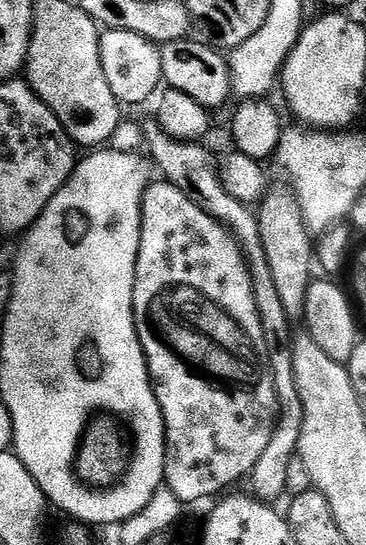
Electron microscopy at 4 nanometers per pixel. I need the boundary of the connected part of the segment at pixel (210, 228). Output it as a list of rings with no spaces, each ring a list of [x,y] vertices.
[[[156,179],[156,180],[153,180],[153,181],[152,181],[152,182],[151,182],[151,184],[149,184],[149,187],[148,187],[148,189],[147,189],[147,190],[146,190],[146,191],[145,191],[145,193],[144,193],[144,202],[143,202],[143,203],[142,203],[142,223],[141,223],[141,224],[140,224],[140,250],[139,250],[139,251],[138,251],[138,263],[137,263],[137,264],[136,264],[136,282],[135,282],[135,283],[134,283],[134,315],[135,315],[135,316],[136,316],[136,330],[137,330],[137,331],[138,331],[138,339],[139,339],[139,340],[140,340],[140,346],[141,346],[141,347],[143,347],[143,348],[144,348],[144,358],[145,358],[145,359],[146,359],[146,363],[147,363],[147,364],[148,364],[148,375],[149,375],[149,377],[151,377],[151,378],[152,378],[152,390],[153,390],[153,391],[154,391],[154,395],[155,395],[155,396],[156,396],[156,398],[157,398],[157,399],[158,399],[158,403],[159,403],[159,404],[160,404],[160,410],[161,410],[161,411],[162,411],[162,415],[163,415],[163,416],[164,416],[164,485],[165,485],[165,486],[168,486],[168,488],[169,488],[169,489],[170,489],[170,491],[171,491],[171,492],[172,492],[172,493],[173,493],[173,494],[174,494],[174,495],[176,495],[176,496],[177,496],[177,498],[178,498],[178,499],[179,499],[179,501],[181,501],[181,503],[188,503],[188,501],[204,501],[204,500],[206,500],[206,499],[207,499],[207,497],[212,497],[212,496],[214,496],[214,495],[215,495],[215,493],[220,493],[220,492],[221,492],[221,493],[220,493],[220,494],[223,494],[223,493],[224,493],[224,492],[225,492],[225,491],[228,491],[228,490],[224,490],[224,491],[223,491],[223,489],[228,489],[228,488],[230,488],[230,487],[231,487],[231,485],[232,485],[232,484],[234,484],[234,483],[235,483],[235,481],[240,481],[240,480],[242,480],[242,479],[243,479],[243,477],[244,477],[244,480],[245,480],[245,478],[247,478],[247,477],[248,477],[248,476],[249,476],[249,474],[251,474],[251,472],[252,472],[252,468],[253,468],[253,467],[254,467],[254,463],[258,463],[258,459],[262,459],[262,451],[266,451],[266,443],[270,443],[270,435],[271,435],[271,434],[272,434],[272,432],[274,432],[274,430],[276,430],[276,423],[277,423],[277,420],[278,420],[278,402],[277,402],[277,399],[276,399],[276,388],[275,388],[275,387],[274,387],[274,379],[273,379],[273,378],[272,378],[272,368],[271,368],[271,367],[270,367],[270,363],[269,363],[269,362],[268,362],[268,352],[267,352],[267,351],[266,351],[266,339],[265,339],[265,338],[264,338],[264,332],[263,332],[263,331],[262,331],[262,323],[261,323],[261,322],[260,322],[260,316],[259,316],[259,315],[258,315],[258,307],[257,307],[257,306],[256,306],[256,300],[255,300],[255,299],[254,299],[254,291],[253,291],[253,290],[252,290],[252,275],[251,275],[251,273],[250,273],[250,271],[249,271],[249,270],[248,270],[248,264],[247,264],[247,262],[245,262],[245,261],[244,261],[244,253],[243,253],[243,252],[242,252],[242,250],[240,250],[240,244],[239,244],[239,243],[237,243],[237,242],[236,242],[236,238],[235,238],[235,237],[233,237],[233,235],[232,235],[232,232],[231,232],[231,231],[229,231],[229,229],[227,229],[227,228],[226,228],[226,227],[225,227],[225,226],[224,226],[224,225],[223,225],[223,224],[222,224],[222,222],[221,222],[221,221],[216,221],[216,220],[215,220],[215,219],[213,219],[213,217],[211,217],[211,215],[209,215],[209,214],[208,214],[208,213],[207,213],[207,211],[206,211],[206,210],[205,210],[205,209],[203,209],[203,208],[202,208],[202,207],[201,207],[201,206],[200,206],[200,205],[197,205],[197,204],[196,204],[196,202],[195,202],[195,201],[192,201],[192,200],[191,200],[191,199],[190,199],[190,198],[189,198],[189,197],[187,197],[187,196],[186,196],[186,195],[185,195],[185,193],[183,193],[183,192],[182,192],[182,191],[178,191],[178,187],[174,187],[174,186],[173,186],[173,185],[171,185],[171,183],[170,183],[170,182],[168,182],[168,181],[165,181],[165,180],[163,180],[163,179]]]

